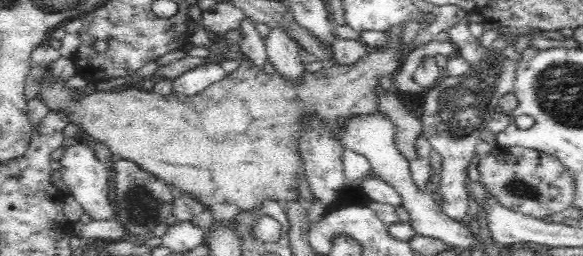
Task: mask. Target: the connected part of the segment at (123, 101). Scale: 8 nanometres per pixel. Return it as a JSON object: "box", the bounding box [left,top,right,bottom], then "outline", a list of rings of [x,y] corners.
{"box":[35,27,403,226],"outline":[[[393,27],[391,41],[385,49],[370,50],[353,65],[339,64],[322,68],[316,73],[305,73],[294,80],[287,80],[279,72],[267,75],[251,60],[243,59],[232,73],[226,73],[223,79],[205,88],[201,93],[187,96],[171,92],[166,96],[131,87],[117,88],[112,91],[93,89],[83,93],[83,87],[69,89],[65,82],[57,81],[51,69],[45,67],[45,73],[35,79],[39,85],[37,98],[49,111],[60,113],[68,123],[75,125],[83,135],[93,139],[94,143],[105,145],[111,151],[113,165],[120,160],[131,161],[149,176],[169,185],[177,195],[191,197],[211,213],[216,225],[236,226],[239,219],[255,214],[266,202],[301,200],[299,185],[304,173],[304,160],[301,158],[301,139],[305,135],[309,121],[317,121],[328,129],[332,138],[342,144],[343,125],[355,117],[369,117],[378,113],[377,102],[372,87],[383,75],[396,73],[403,63],[400,51],[400,31],[402,27]]]}

